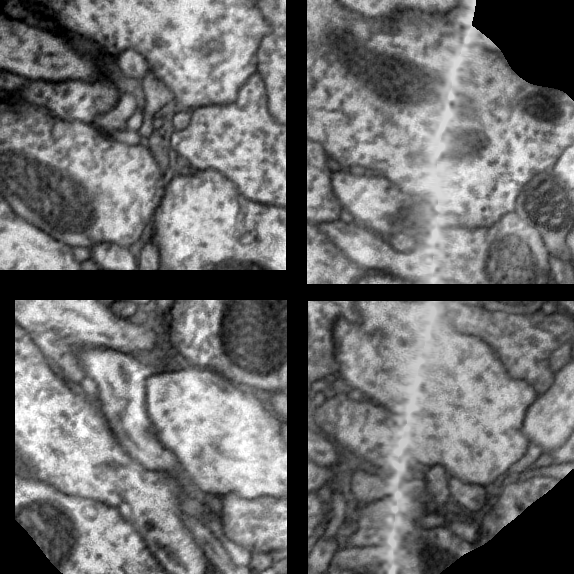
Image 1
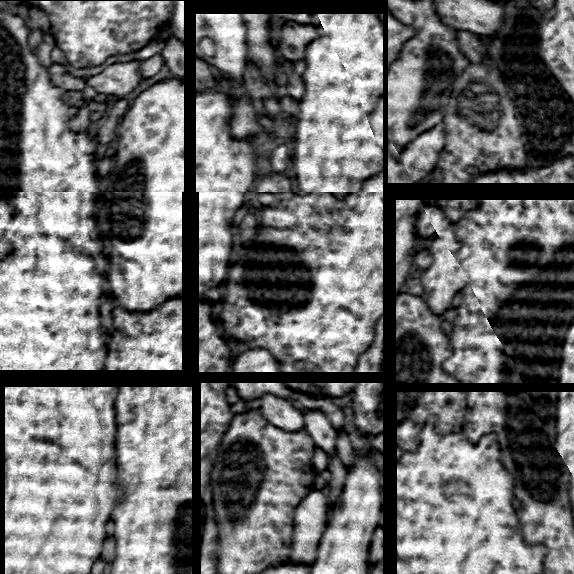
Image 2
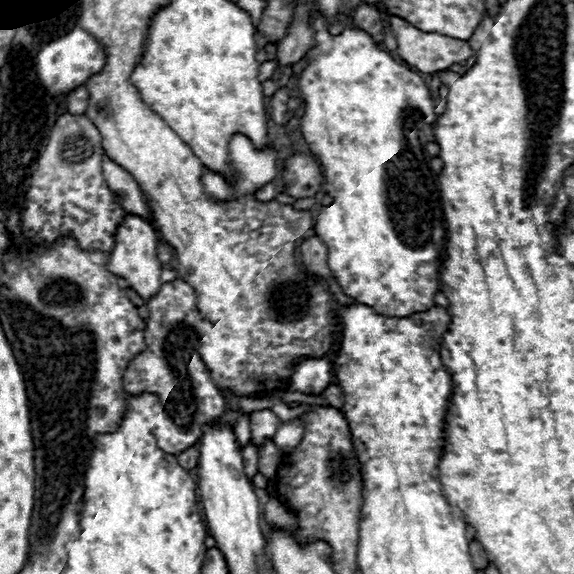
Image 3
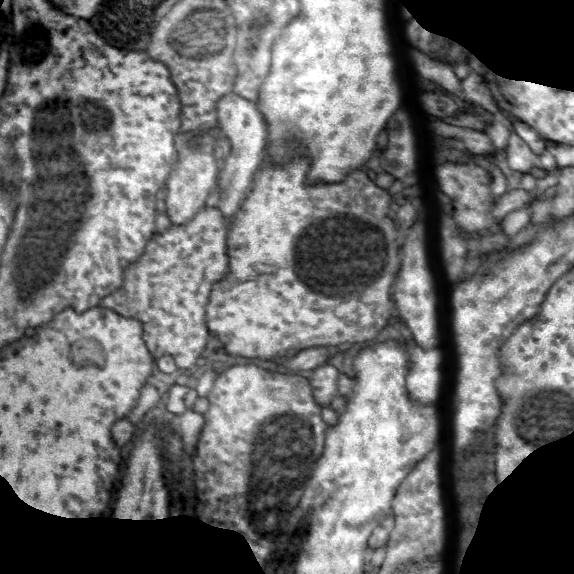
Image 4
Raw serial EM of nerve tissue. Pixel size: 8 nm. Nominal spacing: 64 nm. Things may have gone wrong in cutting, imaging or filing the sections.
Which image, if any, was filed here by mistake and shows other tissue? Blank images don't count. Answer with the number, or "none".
none

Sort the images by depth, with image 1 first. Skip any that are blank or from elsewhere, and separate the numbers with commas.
1, 4, 2, 3

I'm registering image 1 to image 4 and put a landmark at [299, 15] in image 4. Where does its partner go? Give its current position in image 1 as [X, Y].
[506, 374]

